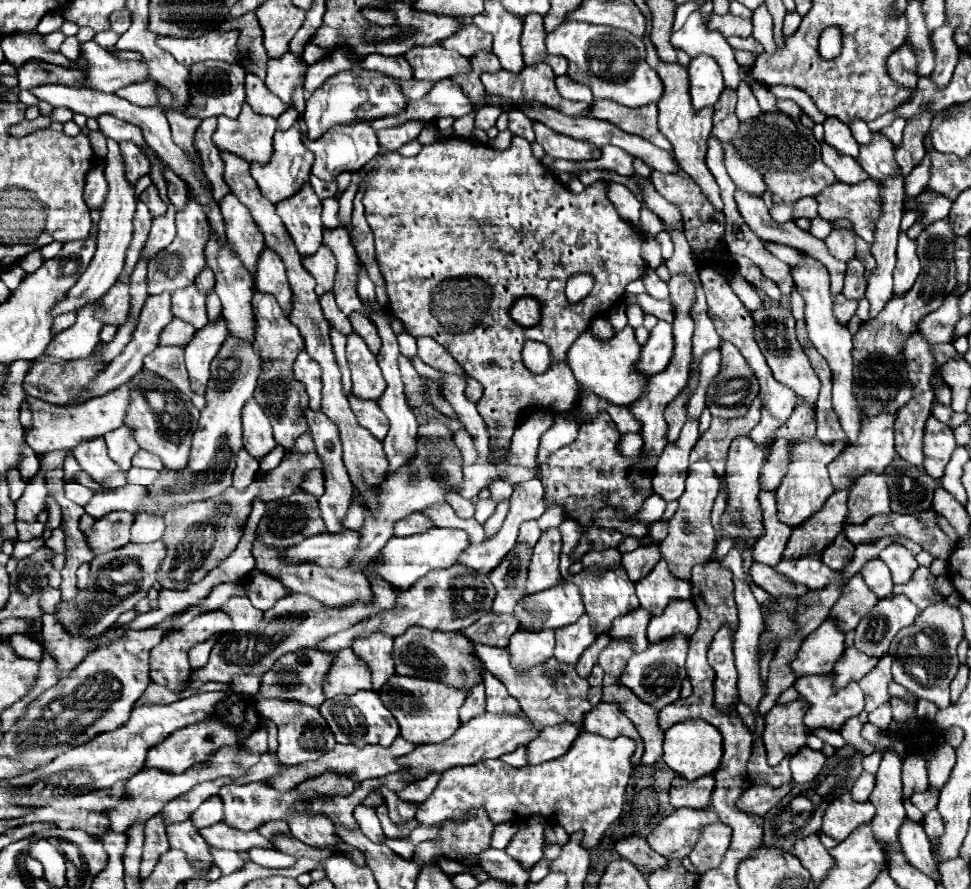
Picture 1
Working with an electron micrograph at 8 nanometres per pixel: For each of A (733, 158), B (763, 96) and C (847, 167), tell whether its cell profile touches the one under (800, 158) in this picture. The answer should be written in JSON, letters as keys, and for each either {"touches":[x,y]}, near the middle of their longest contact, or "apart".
{"A":{"touches":[747,162]},"B":{"touches":[770,111]},"C":{"touches":[825,163]}}

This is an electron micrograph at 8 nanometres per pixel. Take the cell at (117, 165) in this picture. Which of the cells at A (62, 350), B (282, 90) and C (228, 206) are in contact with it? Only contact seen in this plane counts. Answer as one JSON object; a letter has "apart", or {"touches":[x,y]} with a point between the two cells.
{"A":{"touches":[84,305]},"B":"apart","C":"apart"}

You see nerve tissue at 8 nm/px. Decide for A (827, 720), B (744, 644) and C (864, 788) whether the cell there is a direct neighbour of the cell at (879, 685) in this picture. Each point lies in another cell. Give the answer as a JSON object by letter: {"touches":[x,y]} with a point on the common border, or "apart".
{"A":{"touches":[863,694]},"B":"apart","C":"apart"}

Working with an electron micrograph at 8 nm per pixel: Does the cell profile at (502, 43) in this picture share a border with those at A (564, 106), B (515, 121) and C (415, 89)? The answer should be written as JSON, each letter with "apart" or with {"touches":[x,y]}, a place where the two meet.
{"A":{"touches":[513,72]},"B":"apart","C":"apart"}

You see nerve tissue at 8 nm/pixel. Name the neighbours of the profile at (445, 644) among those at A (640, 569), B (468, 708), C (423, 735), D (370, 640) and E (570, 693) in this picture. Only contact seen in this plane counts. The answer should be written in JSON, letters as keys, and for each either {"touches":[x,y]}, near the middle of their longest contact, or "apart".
{"A":"apart","B":{"touches":[474,686]},"C":{"touches":[433,680]},"D":{"touches":[392,656]},"E":{"touches":[477,659]}}

